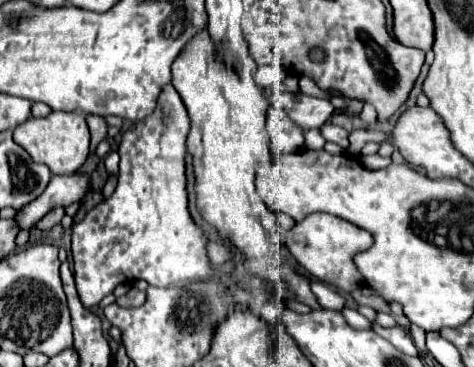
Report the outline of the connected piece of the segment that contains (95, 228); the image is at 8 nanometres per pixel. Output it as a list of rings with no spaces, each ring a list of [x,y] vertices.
[[[167,84],[159,98],[157,98],[157,106],[153,110],[151,116],[135,122],[131,128],[127,128],[123,134],[121,134],[121,142],[119,142],[119,156],[121,156],[121,162],[119,162],[119,182],[117,182],[117,188],[115,192],[101,200],[97,206],[93,206],[85,218],[77,224],[73,224],[73,230],[71,230],[71,256],[73,256],[73,274],[75,274],[75,284],[77,284],[77,292],[79,292],[79,298],[81,298],[81,304],[85,308],[93,308],[97,306],[107,294],[111,294],[115,290],[117,284],[123,284],[123,282],[133,282],[133,280],[147,280],[151,286],[171,286],[171,284],[181,284],[181,282],[187,282],[187,280],[209,280],[213,278],[213,268],[211,268],[211,262],[205,254],[205,244],[207,244],[207,238],[203,236],[203,232],[193,224],[189,212],[187,212],[187,192],[185,192],[185,136],[189,132],[189,116],[187,116],[187,110],[177,94],[177,90]]]

